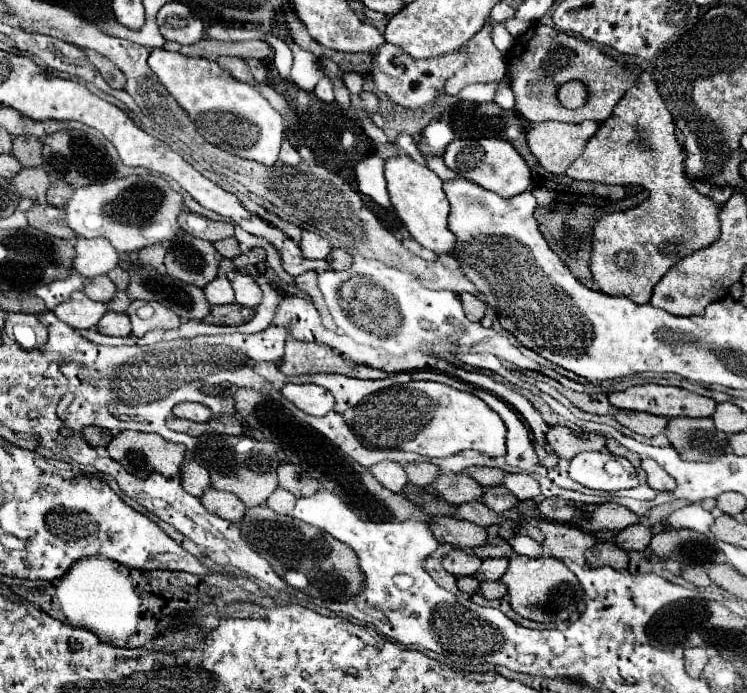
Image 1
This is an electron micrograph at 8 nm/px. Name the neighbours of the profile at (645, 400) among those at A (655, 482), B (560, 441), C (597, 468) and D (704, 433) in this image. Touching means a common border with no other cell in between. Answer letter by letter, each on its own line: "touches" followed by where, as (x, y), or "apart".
A: apart
B: apart
C: apart
D: touches (690, 416)

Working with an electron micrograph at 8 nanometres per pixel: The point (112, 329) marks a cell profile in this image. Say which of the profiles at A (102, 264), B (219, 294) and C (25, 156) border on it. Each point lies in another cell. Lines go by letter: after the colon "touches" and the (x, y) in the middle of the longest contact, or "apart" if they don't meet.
A: apart
B: apart
C: apart

